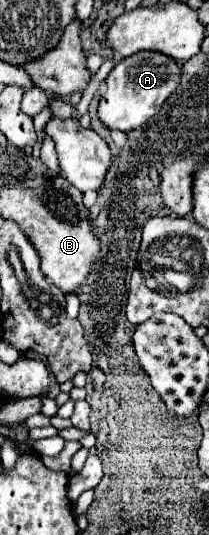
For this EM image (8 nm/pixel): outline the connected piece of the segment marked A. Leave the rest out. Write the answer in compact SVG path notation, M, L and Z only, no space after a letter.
M140 52L120 60L106 78L106 90L98 102L98 118L108 130L130 132L146 124L180 84L180 64L158 52Z

